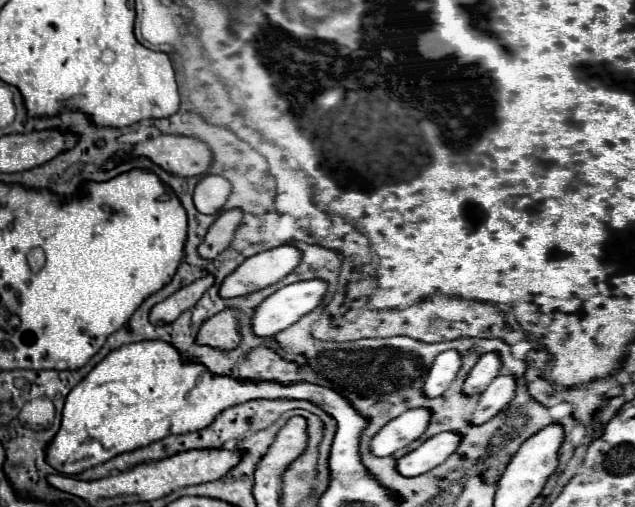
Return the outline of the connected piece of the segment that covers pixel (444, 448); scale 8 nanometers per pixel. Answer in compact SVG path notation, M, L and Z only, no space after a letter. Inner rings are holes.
M454 431L438 433L438 435L430 437L428 441L424 441L418 449L408 453L406 457L402 457L398 461L398 469L406 477L426 473L426 471L434 469L436 465L444 463L458 449L460 443L462 443L460 433L454 433Z

